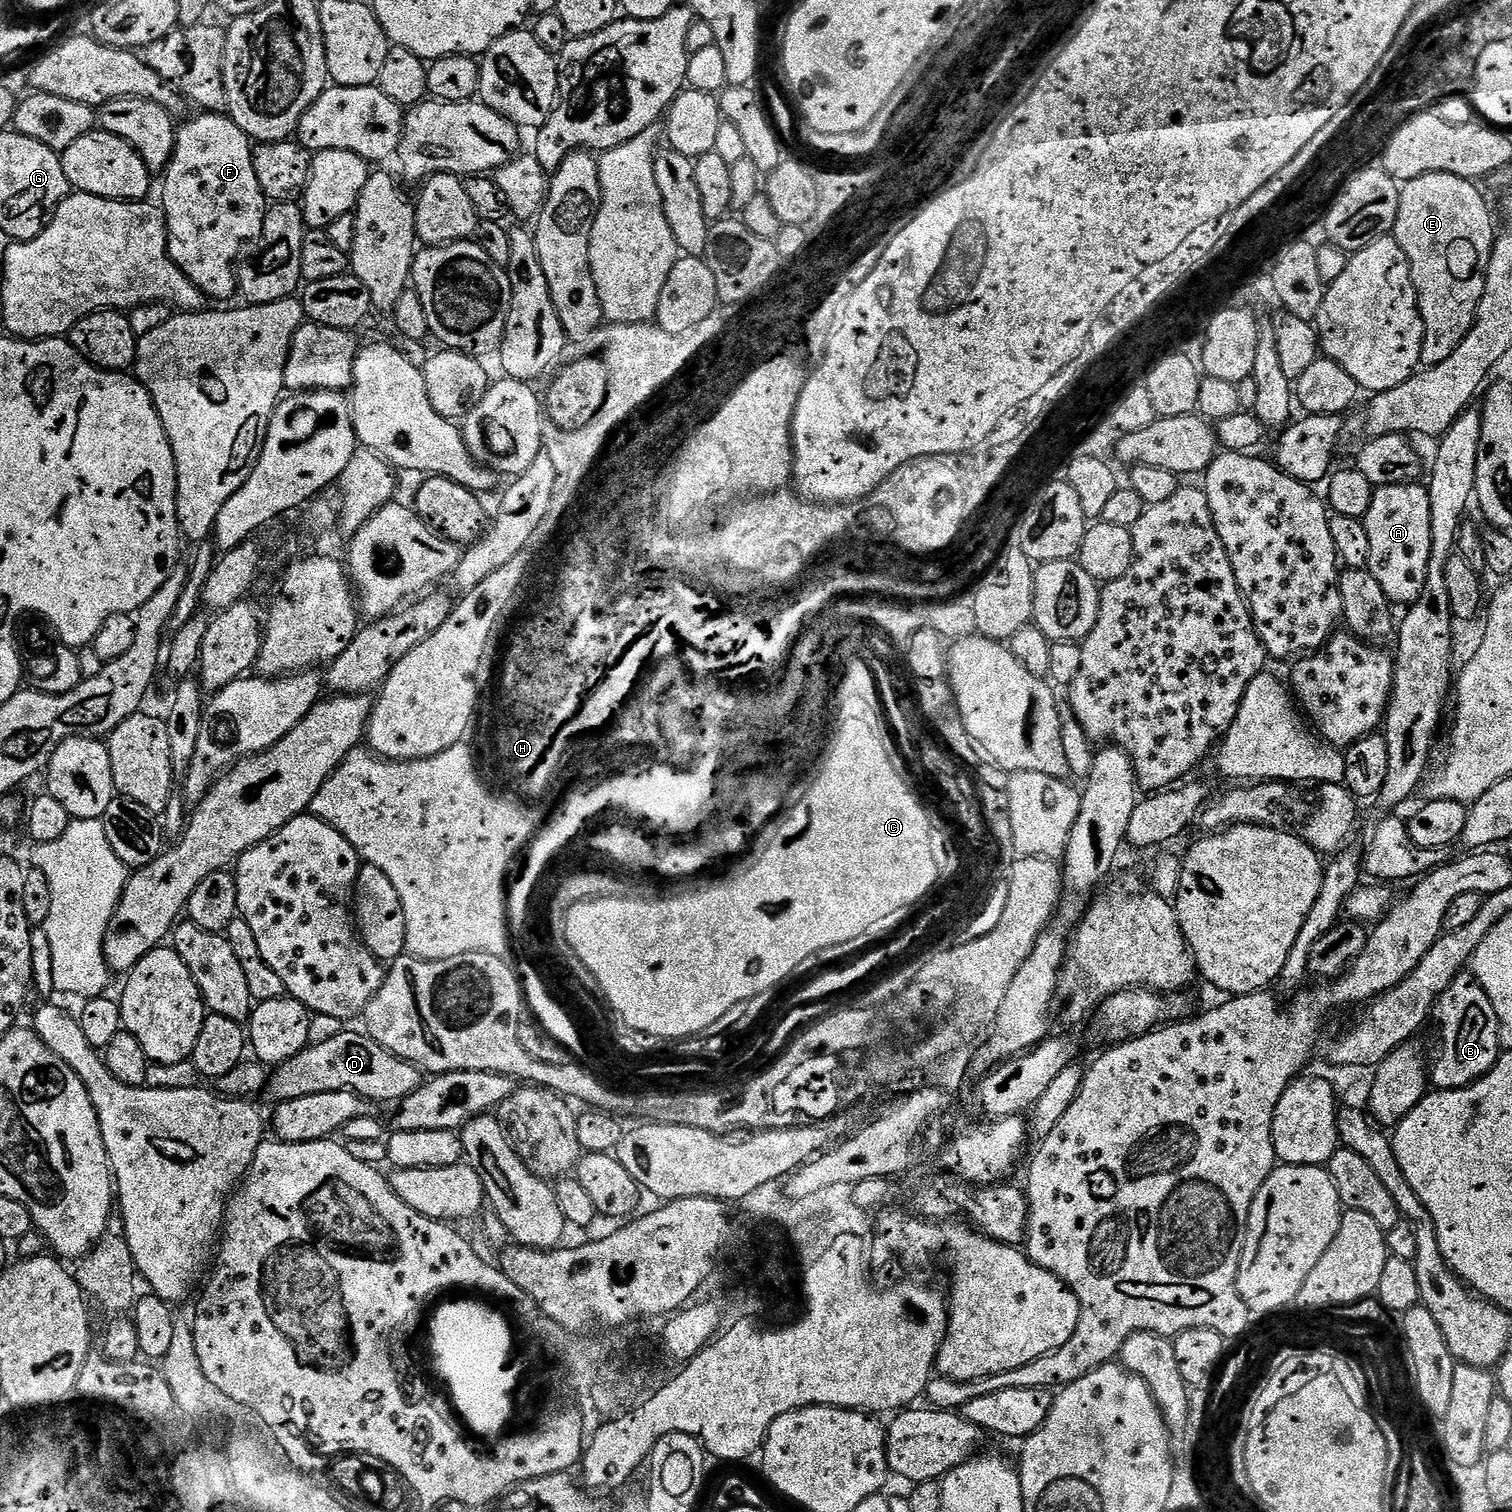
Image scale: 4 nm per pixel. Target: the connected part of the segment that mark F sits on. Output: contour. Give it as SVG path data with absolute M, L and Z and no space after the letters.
M205 111L196 115L200 116L177 127L176 148L162 176L162 211L164 221L168 224L168 253L176 266L204 291L205 297L228 300L238 292L240 251L251 240L260 240L264 229L264 215L268 213L269 205L262 186L258 186L258 174L254 174L253 141L227 114Z

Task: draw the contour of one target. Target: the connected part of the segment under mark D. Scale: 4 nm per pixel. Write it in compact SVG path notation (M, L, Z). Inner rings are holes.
M341 1030L334 1038L326 1038L309 1043L307 1048L302 1049L294 1058L290 1058L285 1064L275 1065L272 1077L266 1080L266 1092L273 1096L273 1101L293 1100L294 1098L306 1098L310 1094L326 1094L327 1092L353 1092L369 1102L375 1100L393 1100L399 1102L405 1100L414 1090L418 1090L422 1083L422 1073L410 1062L390 1054L378 1042L374 1042L367 1034L359 1036L356 1032Z

